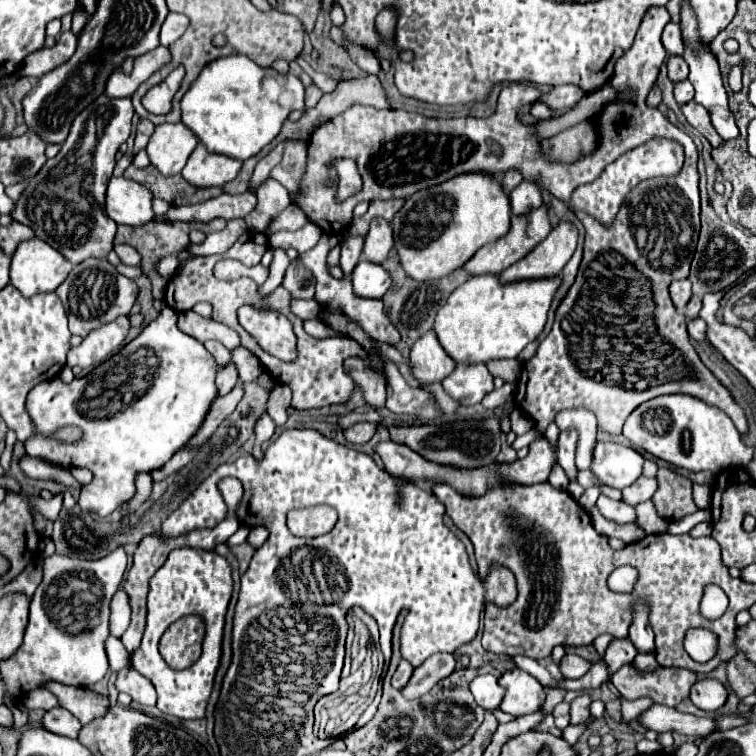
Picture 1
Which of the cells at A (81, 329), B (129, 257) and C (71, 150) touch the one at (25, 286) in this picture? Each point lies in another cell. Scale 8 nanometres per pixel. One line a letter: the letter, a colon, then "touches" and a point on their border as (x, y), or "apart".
A: touches (64, 279)
B: apart
C: touches (55, 249)

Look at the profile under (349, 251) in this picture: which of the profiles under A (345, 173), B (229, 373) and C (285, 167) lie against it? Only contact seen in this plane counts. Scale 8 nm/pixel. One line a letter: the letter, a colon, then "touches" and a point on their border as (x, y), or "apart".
A: apart
B: apart
C: apart

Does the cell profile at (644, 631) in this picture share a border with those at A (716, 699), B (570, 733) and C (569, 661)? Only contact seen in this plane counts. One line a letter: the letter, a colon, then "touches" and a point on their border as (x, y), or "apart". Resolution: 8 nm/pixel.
A: apart
B: apart
C: apart

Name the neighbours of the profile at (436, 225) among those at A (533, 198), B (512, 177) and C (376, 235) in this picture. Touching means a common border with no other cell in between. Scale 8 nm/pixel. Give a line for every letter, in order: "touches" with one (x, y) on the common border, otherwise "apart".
A: touches (509, 204)
B: touches (502, 186)
C: touches (392, 235)

